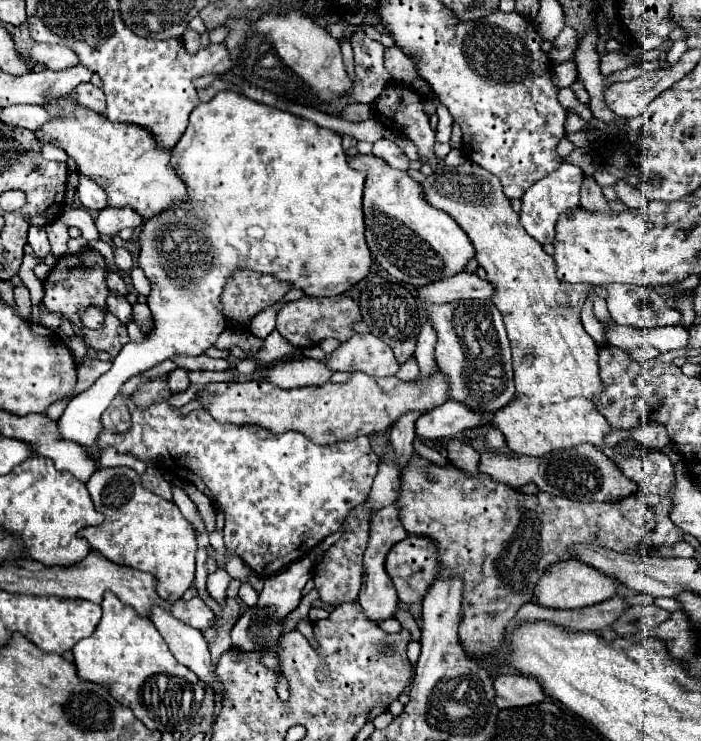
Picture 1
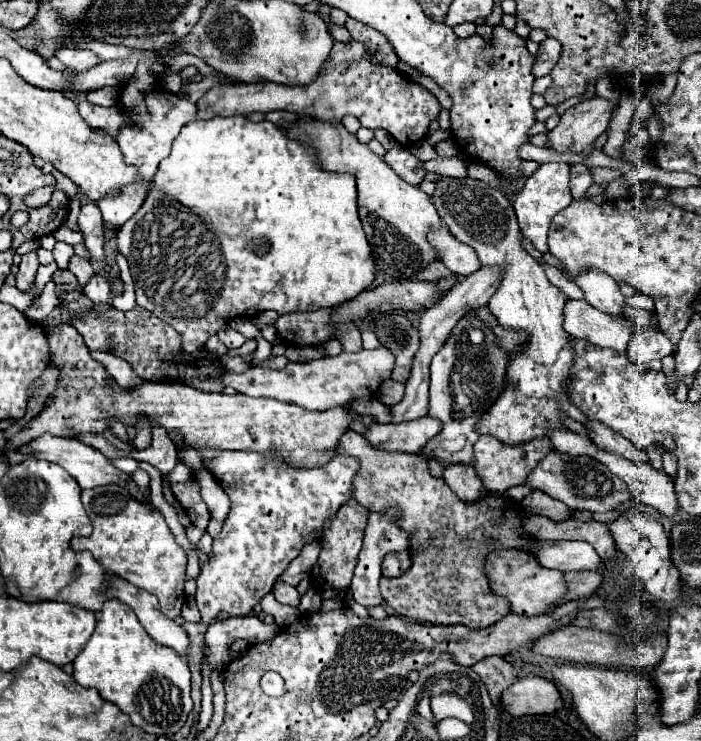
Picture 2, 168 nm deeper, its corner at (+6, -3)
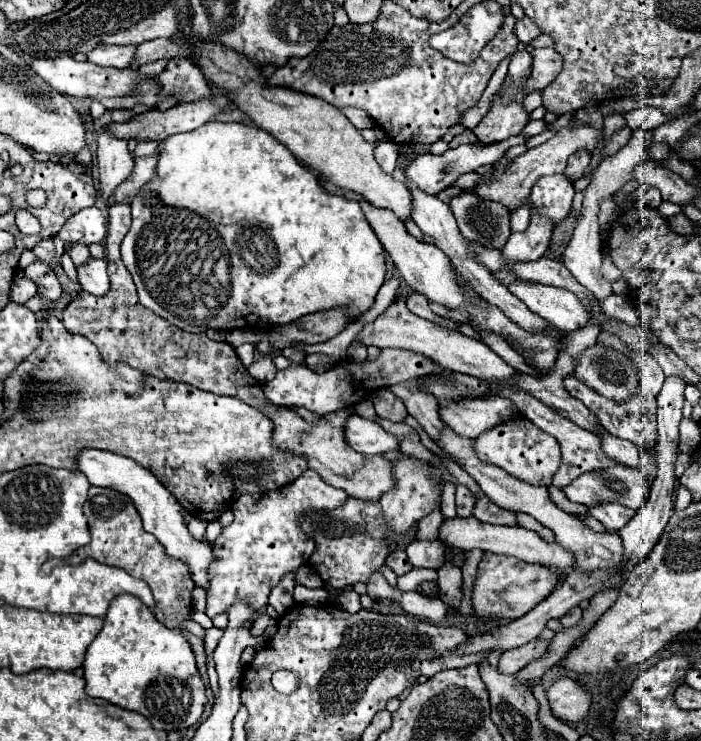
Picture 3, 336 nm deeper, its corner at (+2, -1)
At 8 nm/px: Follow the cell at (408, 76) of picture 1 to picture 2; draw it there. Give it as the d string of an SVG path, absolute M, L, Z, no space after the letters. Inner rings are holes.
M347 20L345 28L353 36L353 40L357 40L357 42L361 42L369 48L369 56L371 56L373 64L387 66L387 68L397 68L399 58L395 56L389 42L375 28L369 28L369 26L365 26L357 20Z

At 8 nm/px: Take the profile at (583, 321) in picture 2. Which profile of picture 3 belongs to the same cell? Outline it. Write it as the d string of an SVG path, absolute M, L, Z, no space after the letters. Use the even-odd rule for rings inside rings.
M517 280L507 288L521 302L525 302L529 310L543 316L547 322L551 322L559 330L573 332L583 328L589 322L587 310L579 304L575 294L571 294L569 290L533 284L525 280Z

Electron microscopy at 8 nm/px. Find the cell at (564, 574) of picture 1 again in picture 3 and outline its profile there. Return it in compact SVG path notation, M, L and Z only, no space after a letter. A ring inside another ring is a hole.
M485 552L479 562L477 578L473 582L473 592L471 592L473 614L481 620L521 618L533 606L537 606L541 600L545 600L555 586L557 586L557 574L551 572L547 566L527 564L527 562L515 560L513 556L499 556L499 554Z

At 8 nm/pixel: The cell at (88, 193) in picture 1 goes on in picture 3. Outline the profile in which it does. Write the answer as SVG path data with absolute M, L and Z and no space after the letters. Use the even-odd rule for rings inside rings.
M91 206L71 216L67 224L63 224L63 230L57 232L53 242L55 242L57 254L63 254L67 244L87 244L89 246L93 242L101 242L105 234L107 234L107 220L99 208Z

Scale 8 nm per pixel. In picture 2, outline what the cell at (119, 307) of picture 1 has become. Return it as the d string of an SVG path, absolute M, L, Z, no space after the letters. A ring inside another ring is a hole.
M93 276L89 284L83 288L83 294L95 304L111 304L111 288L107 280L101 276Z

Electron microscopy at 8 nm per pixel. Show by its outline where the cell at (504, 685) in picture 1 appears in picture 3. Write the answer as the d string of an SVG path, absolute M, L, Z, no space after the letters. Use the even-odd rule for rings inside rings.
M561 678L547 690L551 712L563 722L579 722L587 716L591 694L573 678Z

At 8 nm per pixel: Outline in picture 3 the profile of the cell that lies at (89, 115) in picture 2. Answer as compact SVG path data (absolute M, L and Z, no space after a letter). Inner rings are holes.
M107 128L99 130L99 140L97 140L97 168L99 168L99 192L101 198L105 200L105 204L109 206L107 198L111 198L111 194L115 192L115 186L119 186L119 182L123 182L131 170L133 170L133 156L127 148L127 140L119 140L113 138L111 132L107 132Z

